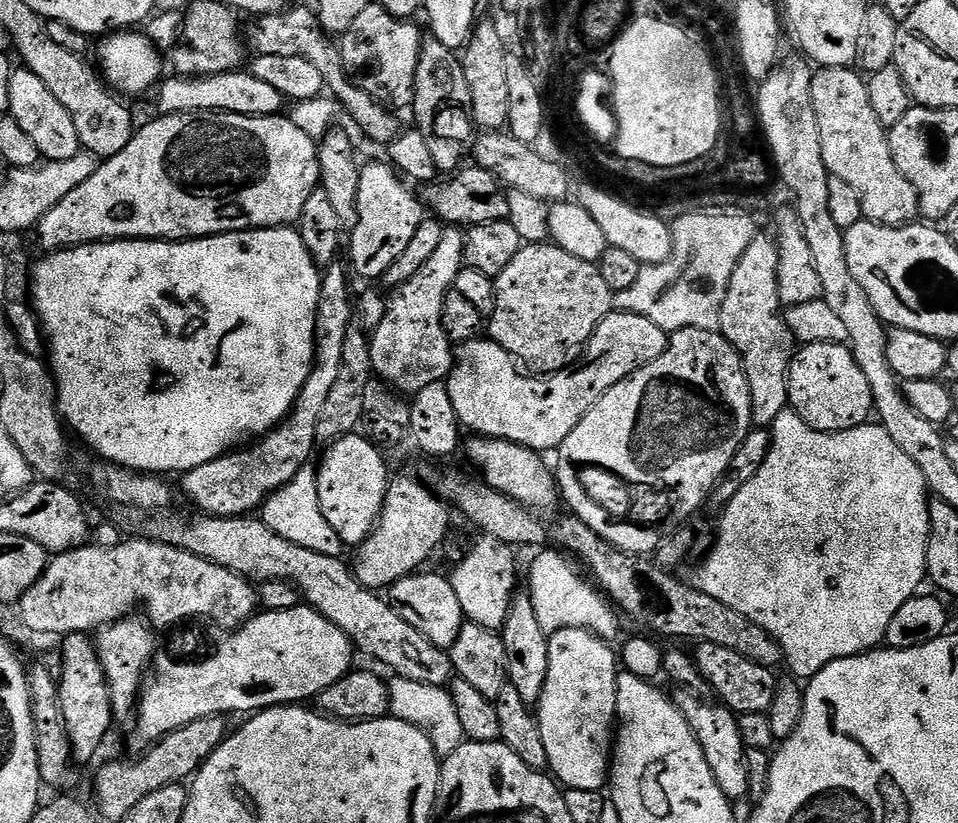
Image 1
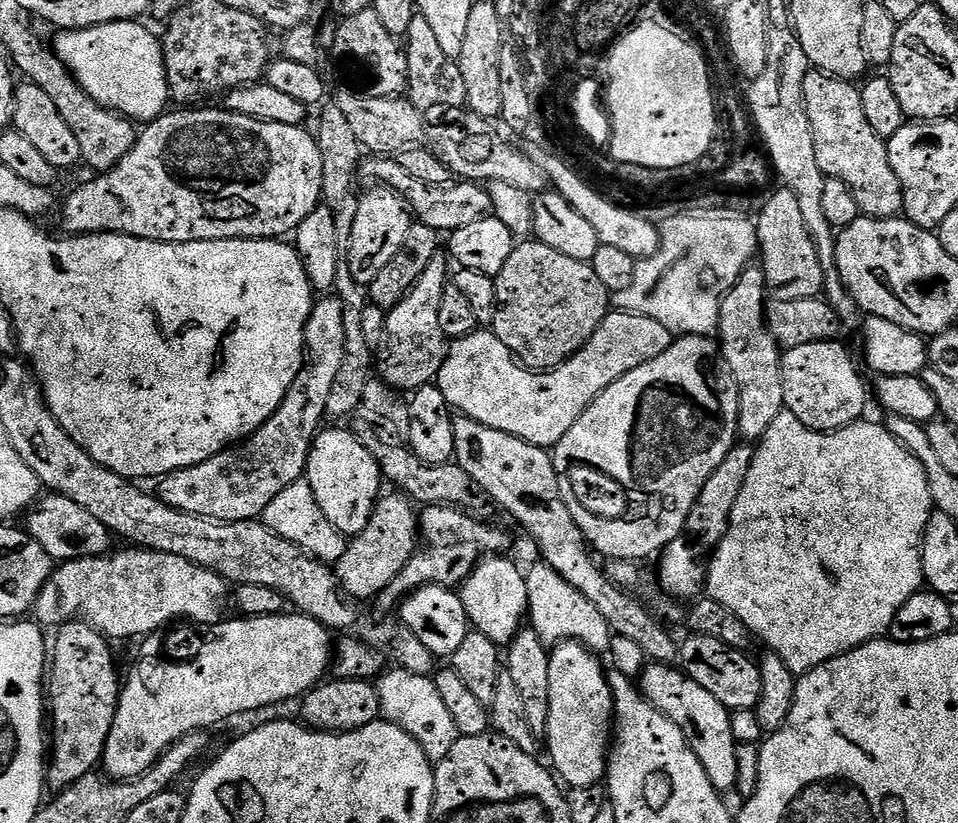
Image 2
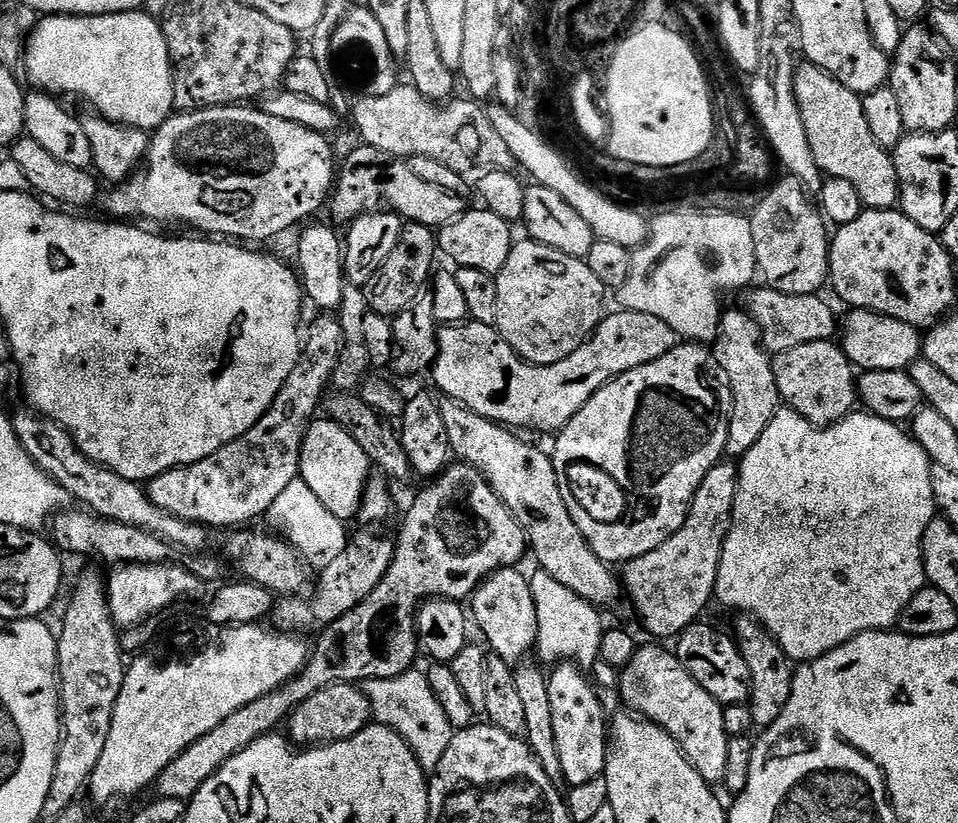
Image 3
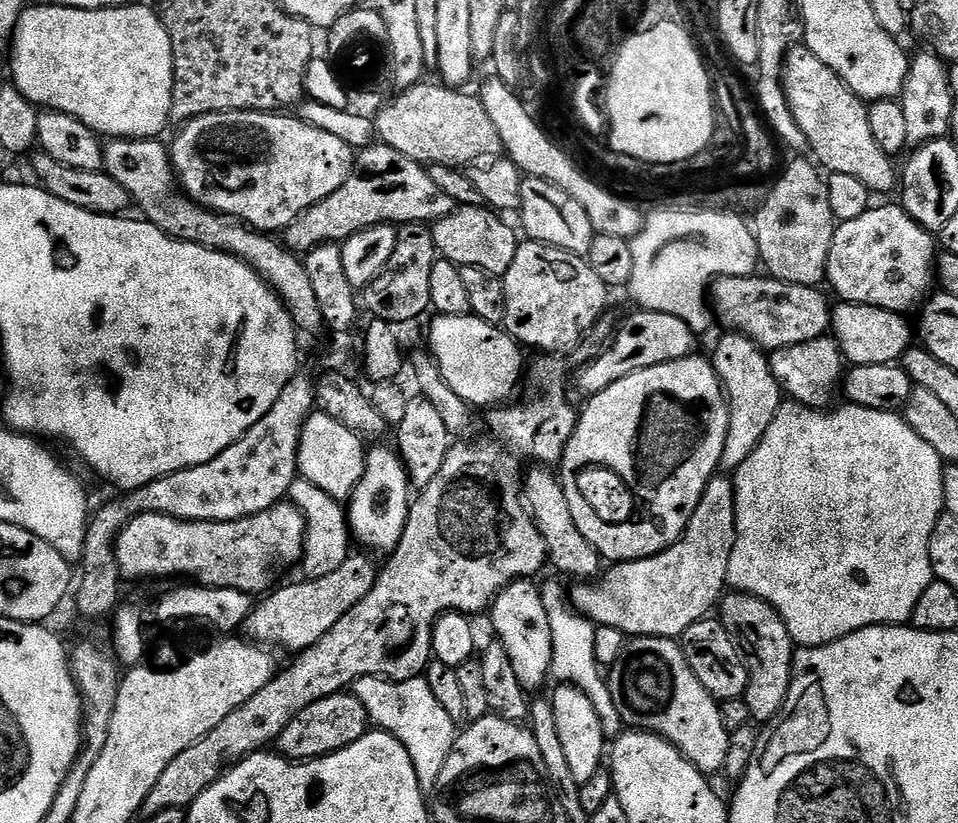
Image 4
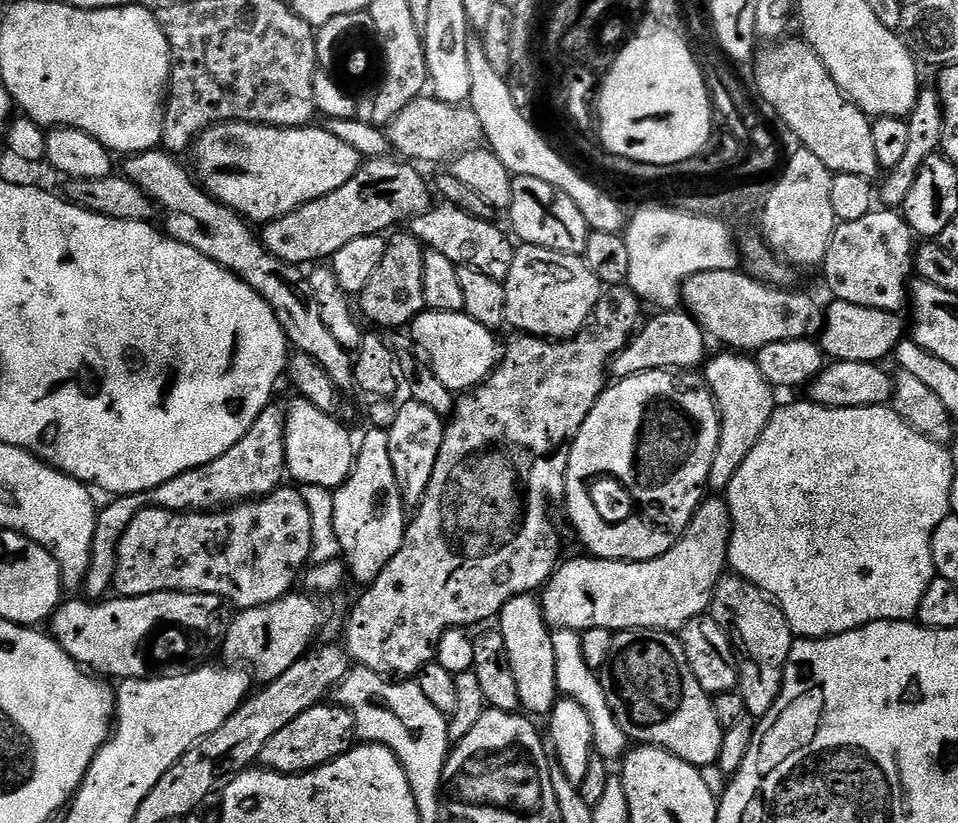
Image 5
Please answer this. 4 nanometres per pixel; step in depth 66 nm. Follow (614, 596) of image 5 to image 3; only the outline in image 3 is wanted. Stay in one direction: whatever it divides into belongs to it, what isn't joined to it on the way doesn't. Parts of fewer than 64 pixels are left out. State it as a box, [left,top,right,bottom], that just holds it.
[623,458,739,637]

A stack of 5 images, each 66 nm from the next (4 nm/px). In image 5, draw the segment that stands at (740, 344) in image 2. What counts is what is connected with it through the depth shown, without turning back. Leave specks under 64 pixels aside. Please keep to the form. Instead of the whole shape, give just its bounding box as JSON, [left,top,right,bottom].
[702,350,778,493]

